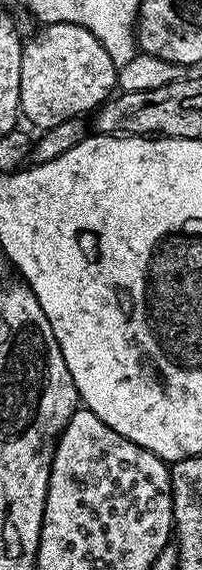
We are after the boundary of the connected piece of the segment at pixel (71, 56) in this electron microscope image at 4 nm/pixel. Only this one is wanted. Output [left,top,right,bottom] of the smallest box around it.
[21,23,117,129]

